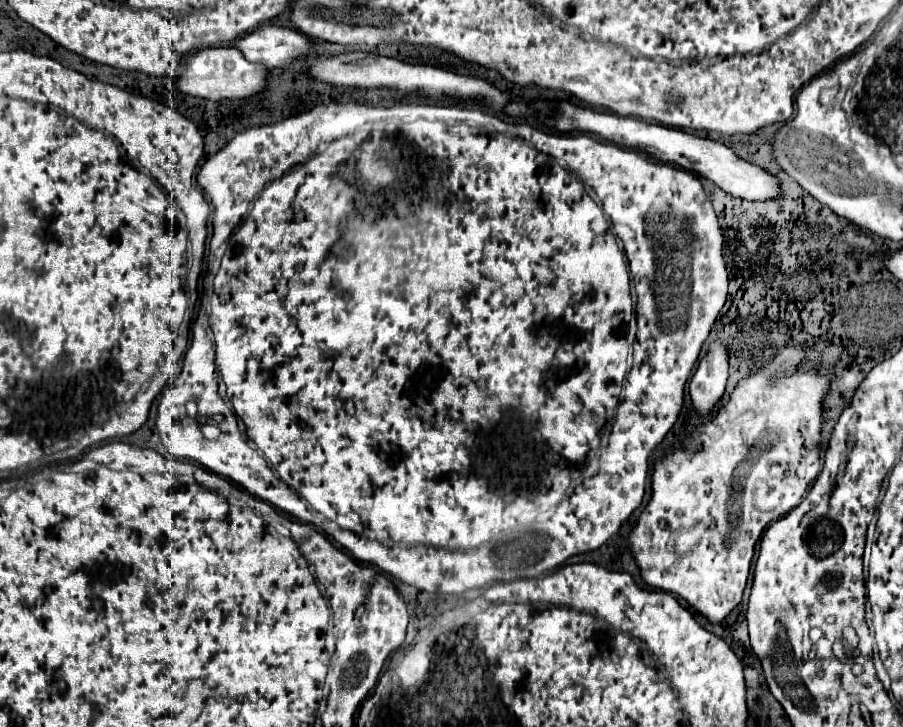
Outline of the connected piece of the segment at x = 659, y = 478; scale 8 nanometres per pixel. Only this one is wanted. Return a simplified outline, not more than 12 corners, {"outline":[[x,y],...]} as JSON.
{"outline":[[787,347],[655,463],[629,543],[711,623],[821,471]]}

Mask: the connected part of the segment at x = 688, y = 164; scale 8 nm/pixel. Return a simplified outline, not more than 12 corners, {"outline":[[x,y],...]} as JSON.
{"outline":[[567,101],[547,127],[587,131],[693,171],[747,201],[779,197],[765,169],[693,133]]}

